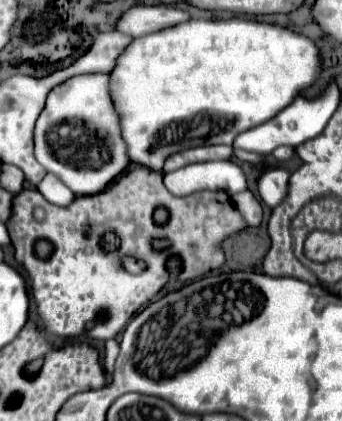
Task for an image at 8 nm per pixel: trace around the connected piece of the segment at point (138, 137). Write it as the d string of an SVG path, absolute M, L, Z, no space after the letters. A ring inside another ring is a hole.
M240 17L228 21L190 19L176 27L166 27L134 39L120 53L116 67L110 71L110 99L130 161L152 171L162 171L164 161L178 151L198 145L232 145L238 133L282 111L282 107L298 95L298 89L314 83L318 73L320 51L300 33Z

